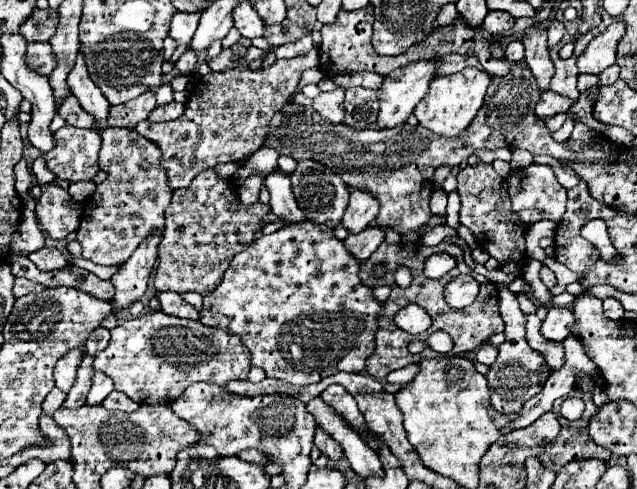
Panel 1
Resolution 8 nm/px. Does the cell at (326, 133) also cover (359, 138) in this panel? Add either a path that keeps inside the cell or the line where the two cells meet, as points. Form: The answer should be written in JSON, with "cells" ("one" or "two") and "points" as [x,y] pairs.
{"cells":"one","points":[[342,133]]}

